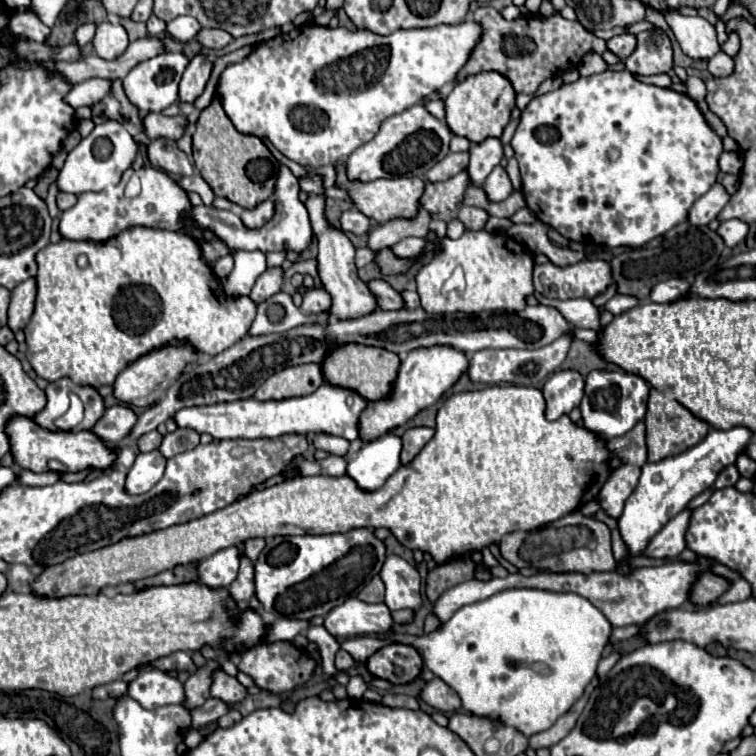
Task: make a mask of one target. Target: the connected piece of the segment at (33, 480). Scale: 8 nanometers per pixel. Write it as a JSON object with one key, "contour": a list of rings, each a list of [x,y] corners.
{"contour":[[[19,469],[17,473],[17,481],[21,485],[53,485],[59,477],[59,473],[31,473],[27,469]]]}

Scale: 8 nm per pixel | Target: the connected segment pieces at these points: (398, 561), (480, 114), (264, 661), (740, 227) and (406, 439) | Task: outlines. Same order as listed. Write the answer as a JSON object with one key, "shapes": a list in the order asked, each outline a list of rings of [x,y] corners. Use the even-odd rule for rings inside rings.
{"shapes":[[[[395,555],[387,557],[381,569],[381,579],[387,589],[385,605],[391,611],[411,609],[417,613],[421,609],[421,579],[417,569],[413,569],[405,559]]],[[[495,71],[467,77],[465,81],[457,83],[455,89],[449,93],[449,97],[445,99],[449,129],[459,137],[469,139],[471,143],[483,143],[487,137],[501,137],[505,125],[511,119],[513,107],[515,107],[515,91],[511,83]]],[[[277,641],[277,643],[259,643],[253,649],[245,651],[237,667],[239,671],[247,673],[259,689],[273,695],[281,695],[281,693],[293,691],[299,685],[305,685],[313,677],[317,661],[309,657],[307,649],[299,649],[291,641]]],[[[729,219],[729,221],[723,221],[719,225],[717,233],[723,237],[727,247],[735,247],[737,243],[741,243],[747,237],[749,225],[745,221],[739,221],[739,219]]],[[[415,427],[415,429],[407,429],[403,433],[403,451],[401,451],[401,465],[411,463],[419,451],[427,445],[427,441],[431,441],[433,437],[433,429],[429,427]]]]}

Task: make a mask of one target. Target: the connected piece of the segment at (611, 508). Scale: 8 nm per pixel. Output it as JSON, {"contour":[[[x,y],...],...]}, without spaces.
{"contour":[[[639,421],[629,433],[623,437],[615,437],[607,441],[607,449],[621,461],[617,469],[611,471],[609,479],[599,491],[599,503],[601,507],[611,515],[619,517],[625,505],[625,499],[633,493],[635,485],[639,483],[641,467],[647,461],[647,449],[645,449],[645,423]]]}

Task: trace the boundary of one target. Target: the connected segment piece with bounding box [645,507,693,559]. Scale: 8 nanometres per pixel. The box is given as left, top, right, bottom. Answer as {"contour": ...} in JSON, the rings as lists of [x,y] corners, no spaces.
{"contour":[[[683,509],[679,515],[675,515],[657,535],[655,539],[651,539],[645,555],[657,557],[657,559],[675,559],[683,553],[683,549],[687,547],[685,541],[685,533],[687,533],[687,525],[691,521],[691,509]]]}

